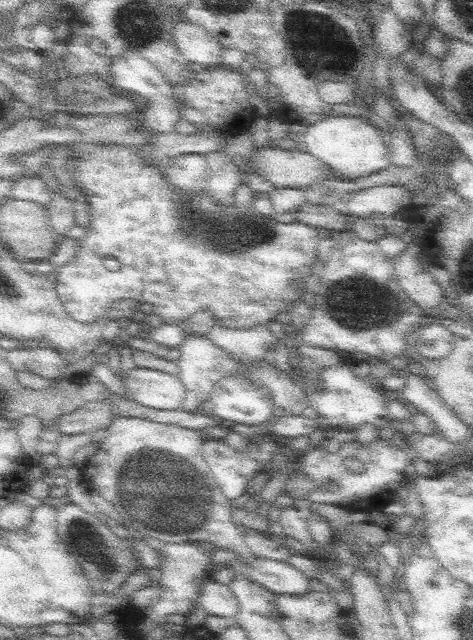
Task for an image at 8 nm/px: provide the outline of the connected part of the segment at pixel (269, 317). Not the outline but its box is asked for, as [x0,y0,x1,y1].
[56,142,322,329]

